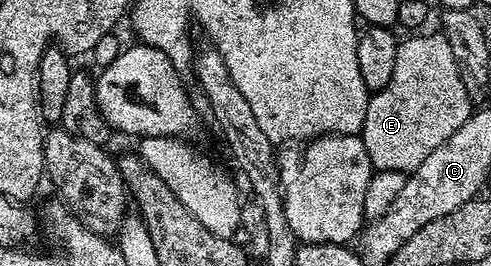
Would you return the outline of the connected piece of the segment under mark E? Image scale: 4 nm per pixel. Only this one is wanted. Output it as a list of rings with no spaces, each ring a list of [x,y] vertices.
[[[415,33],[407,37],[411,39],[404,38],[400,42],[397,49],[397,65],[393,65],[393,81],[389,81],[389,85],[385,85],[385,89],[374,92],[367,100],[361,138],[365,145],[365,153],[369,153],[369,161],[375,171],[401,171],[404,173],[416,171],[421,165],[421,161],[425,161],[425,157],[429,157],[429,153],[433,153],[433,149],[437,149],[441,144],[446,143],[449,137],[453,137],[453,133],[457,133],[457,129],[461,129],[461,125],[465,125],[465,121],[471,116],[473,104],[465,93],[465,85],[461,85],[461,77],[457,73],[457,61],[453,61],[453,49],[449,49],[449,41],[442,33],[423,34],[427,33]]]

